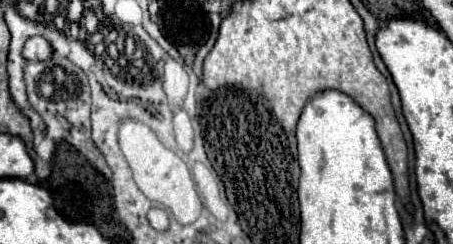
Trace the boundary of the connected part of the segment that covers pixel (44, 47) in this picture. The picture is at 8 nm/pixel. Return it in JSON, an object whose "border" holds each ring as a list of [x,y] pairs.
{"border":[[[29,37],[23,45],[23,57],[27,61],[45,61],[51,57],[51,45],[45,37]]]}

